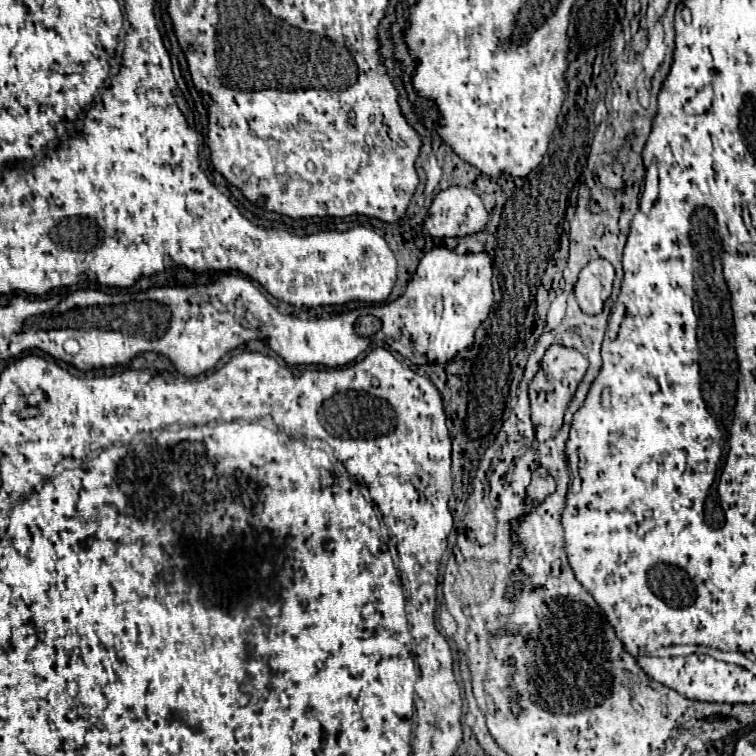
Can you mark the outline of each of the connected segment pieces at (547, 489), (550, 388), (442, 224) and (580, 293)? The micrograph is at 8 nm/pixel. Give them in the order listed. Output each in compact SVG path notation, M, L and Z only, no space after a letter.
M536 468L532 474L532 482L528 486L528 496L532 496L532 500L542 500L544 496L552 494L556 490L556 480L552 476L548 476L548 472L544 468Z
M558 344L548 348L548 352L544 354L544 358L540 362L538 374L530 382L530 410L532 410L532 422L536 426L536 444L556 436L556 432L562 426L566 406L568 406L572 394L576 392L578 382L584 378L586 370L588 370L588 360L580 352L558 346Z
M450 186L434 198L422 226L424 235L431 238L463 237L484 230L488 212L478 194L470 188Z
M592 260L586 268L582 268L576 282L576 300L584 314L600 314L604 302L612 292L614 268L608 260Z

